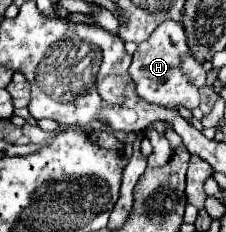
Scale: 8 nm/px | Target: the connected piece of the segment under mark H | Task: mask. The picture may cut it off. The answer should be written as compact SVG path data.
M165 21L163 25L159 25L159 29L155 29L155 33L137 47L137 51L133 53L129 73L135 81L135 89L141 99L155 105L167 105L173 109L177 109L179 105L185 105L187 109L199 105L197 87L193 87L187 81L187 77L179 71L179 55L189 55L189 47L183 25L175 21Z

